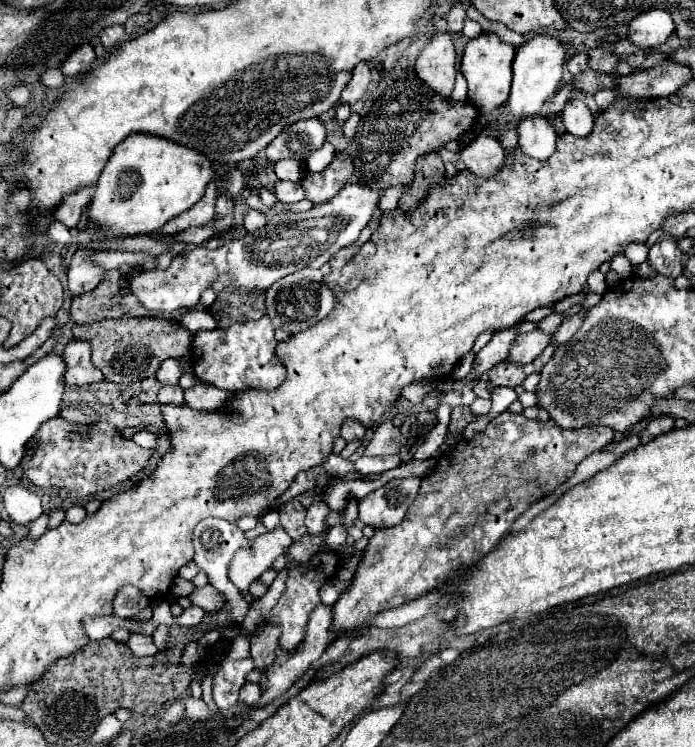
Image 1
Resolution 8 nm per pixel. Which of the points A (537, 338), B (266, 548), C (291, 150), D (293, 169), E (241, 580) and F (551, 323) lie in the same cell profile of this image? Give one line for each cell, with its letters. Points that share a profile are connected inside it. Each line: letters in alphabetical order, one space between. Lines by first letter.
A
B E
C
D
F

